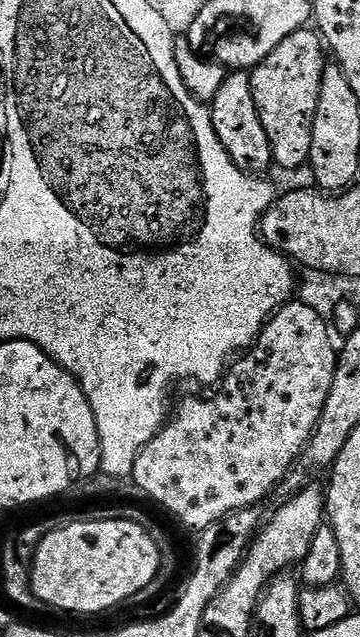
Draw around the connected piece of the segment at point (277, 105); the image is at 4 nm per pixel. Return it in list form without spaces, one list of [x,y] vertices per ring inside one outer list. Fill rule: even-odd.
[[[315,28],[294,31],[262,63],[251,70],[254,103],[270,139],[272,160],[284,169],[300,169],[308,165],[310,143],[314,135],[314,115],[318,111],[318,91],[322,91],[322,75],[326,64],[326,45]]]

